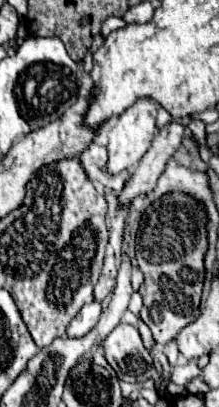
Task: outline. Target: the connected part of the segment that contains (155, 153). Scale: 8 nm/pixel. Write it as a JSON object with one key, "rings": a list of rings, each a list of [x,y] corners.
{"rings":[[[170,123],[168,127],[160,129],[160,133],[154,137],[152,147],[148,153],[140,159],[136,167],[132,167],[130,177],[124,185],[124,189],[118,193],[118,201],[122,207],[128,207],[128,203],[140,195],[148,195],[162,175],[166,161],[176,153],[184,137],[184,127],[178,123]]]}

